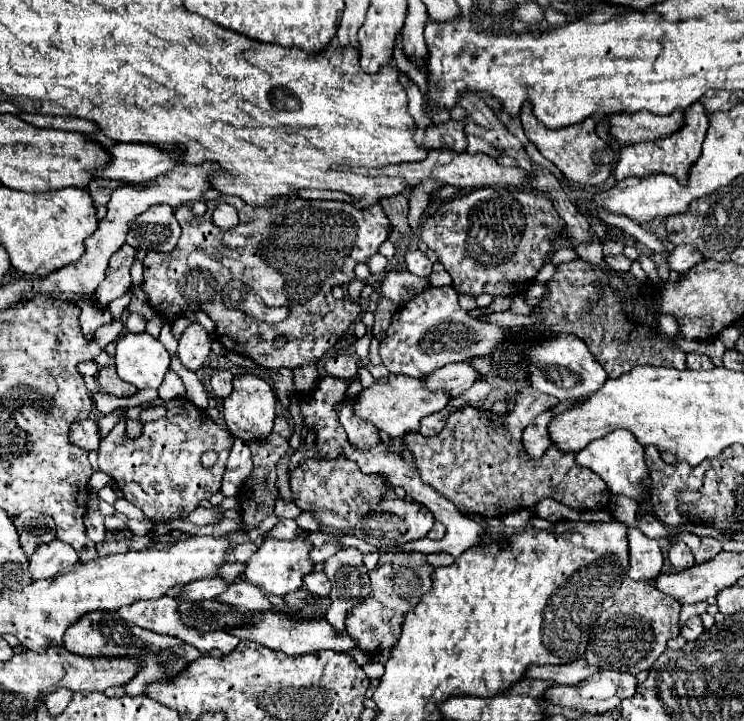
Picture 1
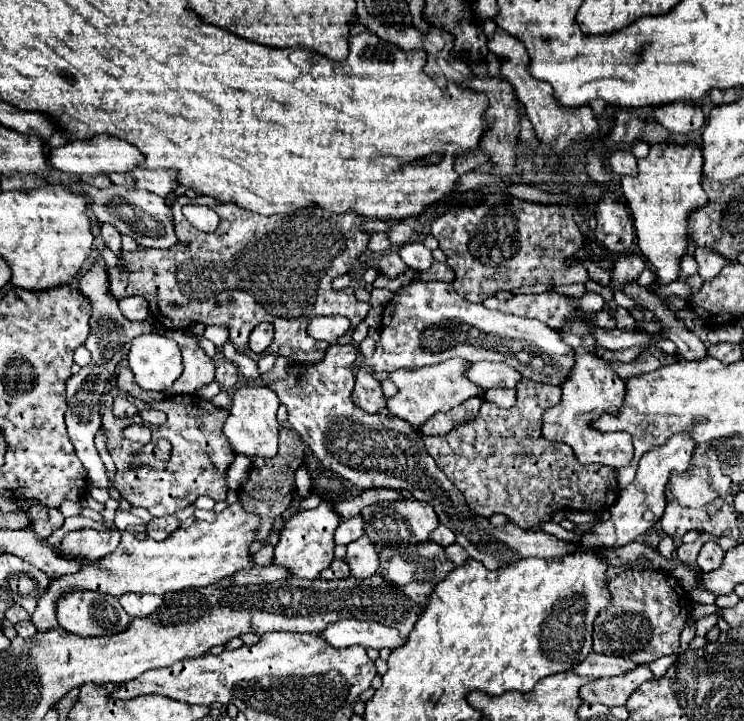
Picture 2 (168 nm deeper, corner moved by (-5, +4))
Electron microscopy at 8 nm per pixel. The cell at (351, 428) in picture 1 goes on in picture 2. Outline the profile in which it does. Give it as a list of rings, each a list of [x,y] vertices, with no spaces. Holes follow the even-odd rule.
[[[364,367],[356,375],[356,385],[352,391],[352,403],[366,413],[376,413],[380,407],[386,405],[386,399],[382,397],[380,383]]]

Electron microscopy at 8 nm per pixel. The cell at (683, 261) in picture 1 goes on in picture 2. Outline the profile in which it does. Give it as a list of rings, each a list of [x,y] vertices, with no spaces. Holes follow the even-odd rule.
[[[696,247],[696,249],[694,249],[694,259],[696,259],[696,263],[698,263],[698,275],[700,275],[704,281],[714,279],[714,277],[720,273],[720,269],[728,263],[722,255],[714,253],[714,251],[708,249],[708,247]]]

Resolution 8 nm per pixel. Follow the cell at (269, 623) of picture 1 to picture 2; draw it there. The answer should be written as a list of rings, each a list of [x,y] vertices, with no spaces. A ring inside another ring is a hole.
[[[360,619],[336,621],[328,625],[320,633],[320,637],[334,649],[344,649],[352,645],[362,645],[372,649],[382,649],[382,647],[394,649],[404,643],[396,629],[376,621],[360,621]]]

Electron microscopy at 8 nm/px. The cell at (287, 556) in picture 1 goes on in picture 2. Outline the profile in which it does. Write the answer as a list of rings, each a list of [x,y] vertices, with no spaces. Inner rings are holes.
[[[322,501],[316,509],[310,511],[296,511],[290,521],[280,531],[280,541],[274,547],[274,559],[272,565],[286,567],[290,571],[290,577],[300,579],[316,579],[318,573],[326,567],[330,567],[334,559],[334,529],[340,525],[338,515],[332,511],[332,505]]]

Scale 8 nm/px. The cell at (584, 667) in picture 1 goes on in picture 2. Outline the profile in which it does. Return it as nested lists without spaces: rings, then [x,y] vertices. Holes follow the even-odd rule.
[[[590,653],[580,665],[576,665],[572,671],[588,677],[588,679],[596,679],[596,677],[604,677],[604,675],[618,675],[624,673],[626,669],[632,669],[636,663],[634,661],[626,661],[622,657],[612,657],[612,655],[600,655],[600,653]]]

